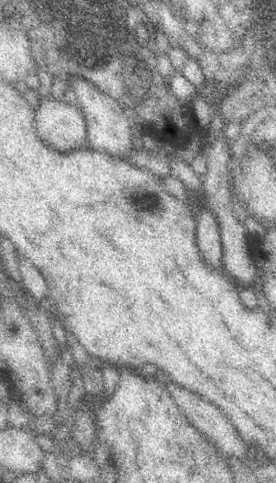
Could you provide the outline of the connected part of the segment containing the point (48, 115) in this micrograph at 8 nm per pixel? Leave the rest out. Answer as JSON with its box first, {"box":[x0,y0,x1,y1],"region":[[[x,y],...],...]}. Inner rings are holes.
{"box":[35,95,86,152],"region":[[[50,95],[43,98],[35,112],[35,126],[39,138],[59,152],[86,147],[86,120],[76,103],[59,101]]]}

